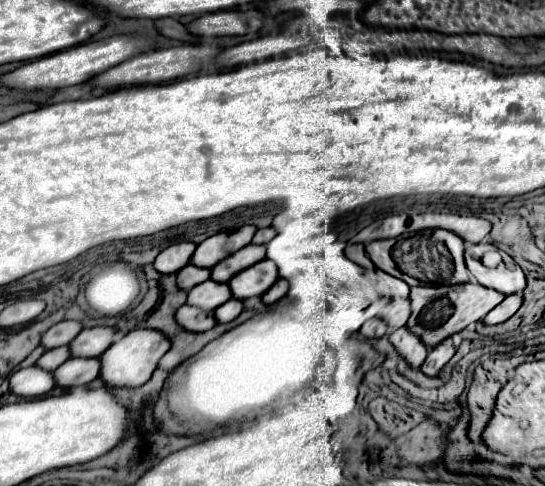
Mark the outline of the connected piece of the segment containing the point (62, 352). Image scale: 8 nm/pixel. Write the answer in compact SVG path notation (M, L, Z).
M57 347L57 349L49 349L45 351L39 359L37 359L37 367L47 369L47 371L55 371L61 363L65 363L69 359L69 347Z

